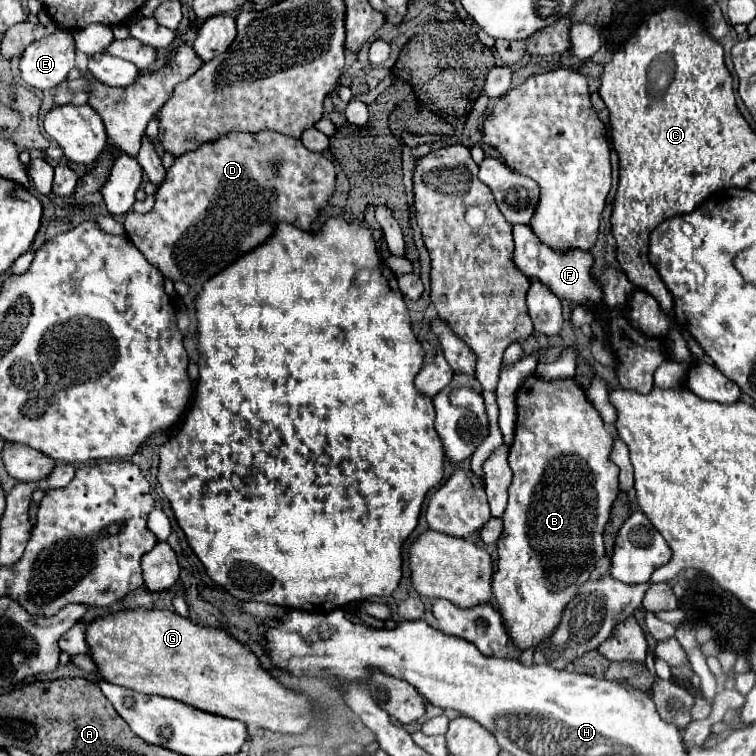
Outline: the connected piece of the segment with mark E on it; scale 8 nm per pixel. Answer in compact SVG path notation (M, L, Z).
M56 31L26 47L20 57L20 77L36 89L52 89L74 69L74 39L66 31Z

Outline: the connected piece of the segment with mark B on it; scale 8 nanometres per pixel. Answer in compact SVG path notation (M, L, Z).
M530 375L516 393L516 405L516 437L508 455L514 479L508 507L502 515L504 531L498 541L500 559L492 591L510 639L520 649L528 649L554 631L564 607L572 601L578 587L588 581L596 561L604 555L604 527L618 497L618 465L610 459L614 437L576 379L544 381L538 375Z

